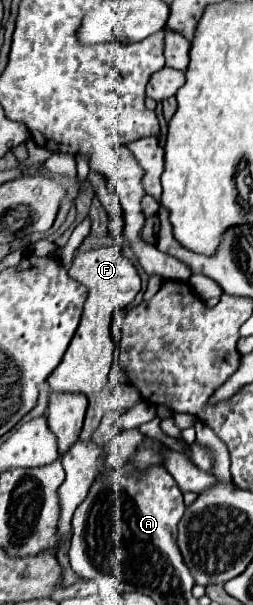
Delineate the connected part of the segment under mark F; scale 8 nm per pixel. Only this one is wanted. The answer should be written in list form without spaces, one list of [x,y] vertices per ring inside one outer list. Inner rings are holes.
[[[109,244],[101,248],[91,248],[91,250],[81,250],[75,258],[73,264],[69,266],[69,276],[87,286],[89,294],[83,304],[83,314],[81,322],[75,330],[75,336],[59,362],[59,366],[51,372],[47,378],[51,390],[55,392],[79,392],[79,394],[93,394],[103,390],[107,384],[107,374],[111,368],[113,352],[115,352],[115,342],[111,338],[111,316],[119,308],[127,308],[127,304],[133,302],[141,288],[141,280],[137,276],[135,266],[121,254],[119,246]]]

